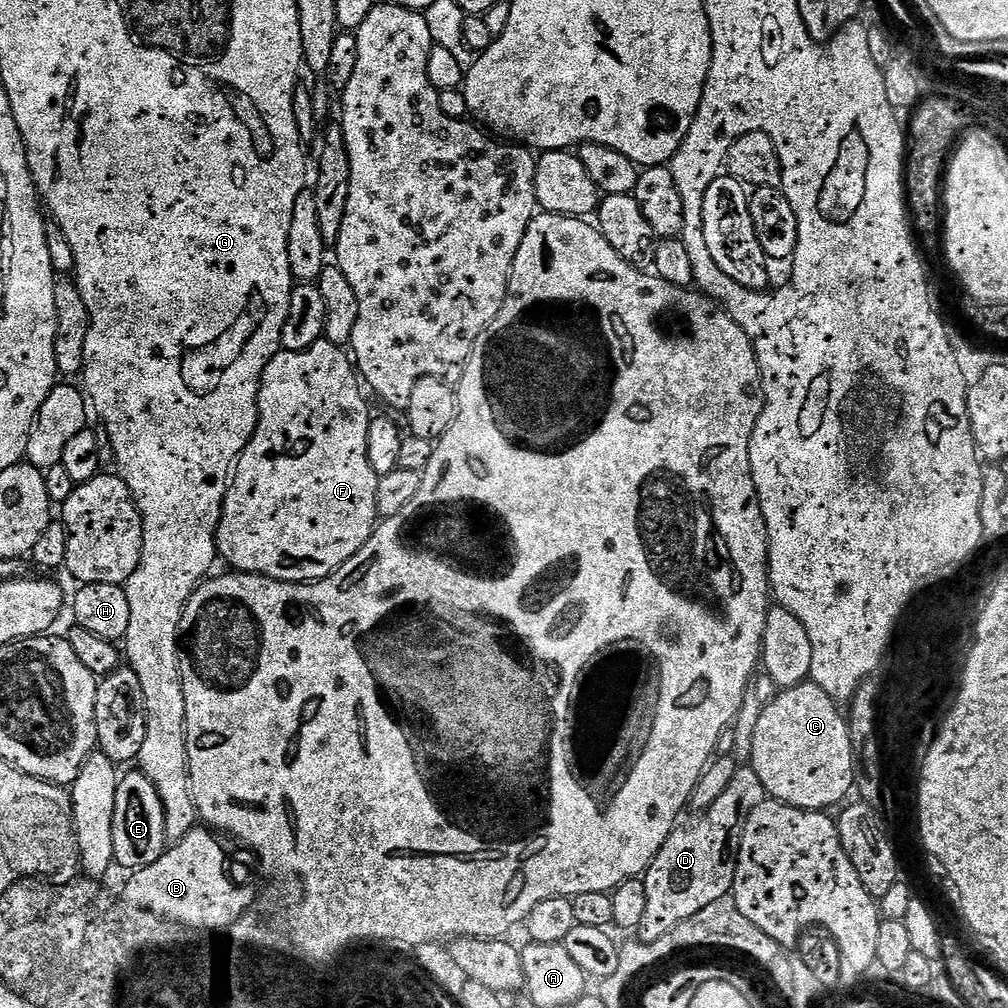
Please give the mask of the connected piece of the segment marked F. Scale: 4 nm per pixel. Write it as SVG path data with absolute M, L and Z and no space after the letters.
M321 338L314 342L314 346L301 352L281 350L276 353L260 379L260 393L256 399L256 429L236 462L220 511L220 524L216 528L216 551L221 561L232 564L228 566L238 572L255 572L257 576L269 576L272 580L281 580L287 584L310 584L313 580L326 578L331 572L341 568L347 560L354 558L354 554L358 554L358 550L362 550L362 546L366 546L378 523L376 495L380 477L370 466L370 458L366 454L370 411L368 412L368 404L364 401L363 391L365 392L365 389L362 387L361 377L349 353L339 344L331 344L329 340Z

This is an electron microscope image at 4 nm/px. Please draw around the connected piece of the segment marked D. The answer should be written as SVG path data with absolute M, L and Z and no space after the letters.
M737 767L734 778L730 778L730 786L714 806L699 813L693 824L673 828L670 838L666 838L662 850L658 850L642 877L646 886L646 915L638 929L641 941L650 943L670 934L674 926L686 922L686 918L694 918L698 910L706 910L710 902L723 900L731 893L736 865L733 857L728 857L728 843L731 840L733 843L746 819L740 807L745 804L745 809L757 808L765 798L763 780L754 769Z

